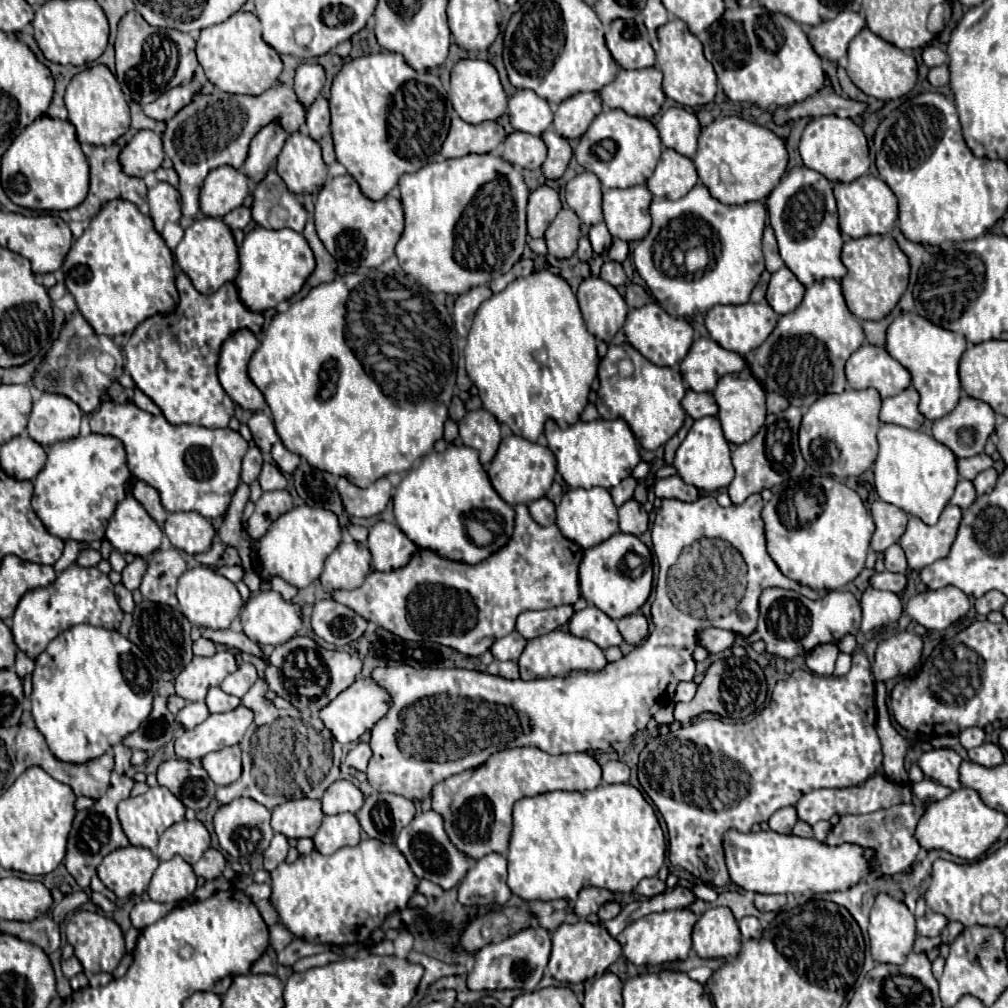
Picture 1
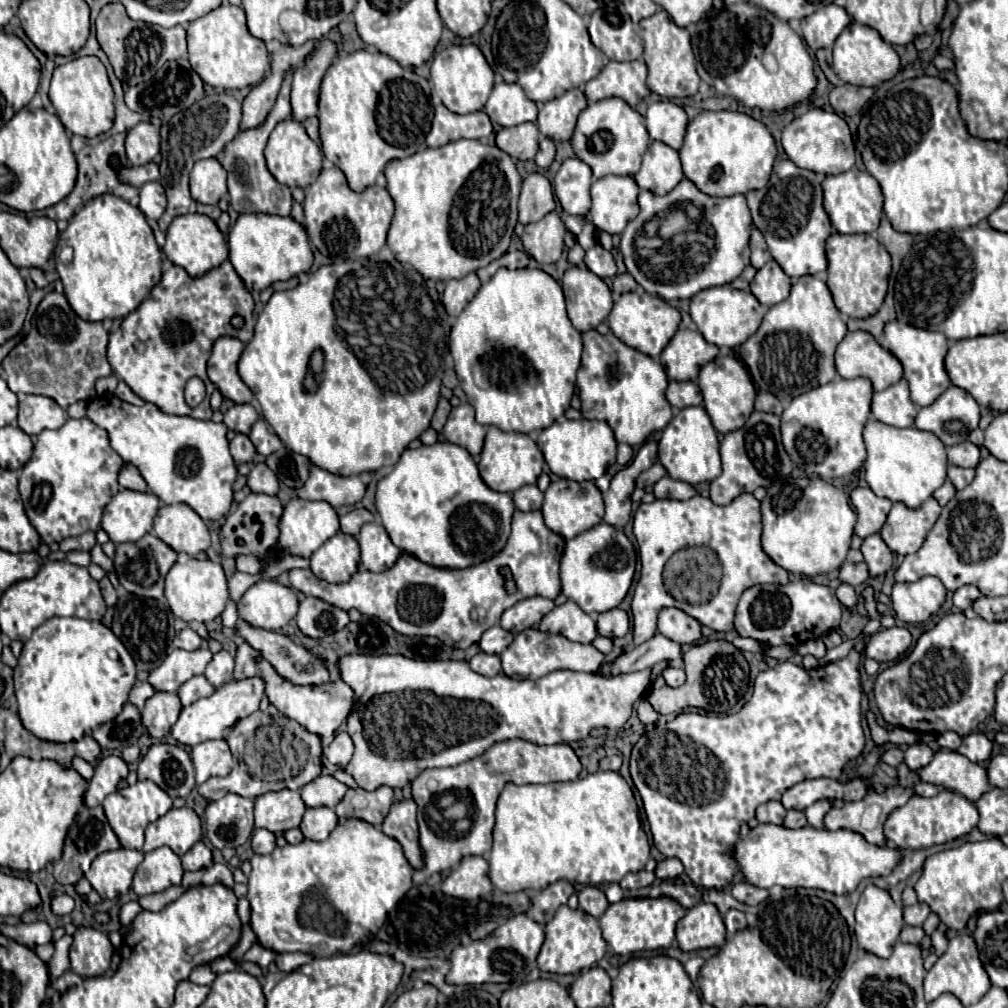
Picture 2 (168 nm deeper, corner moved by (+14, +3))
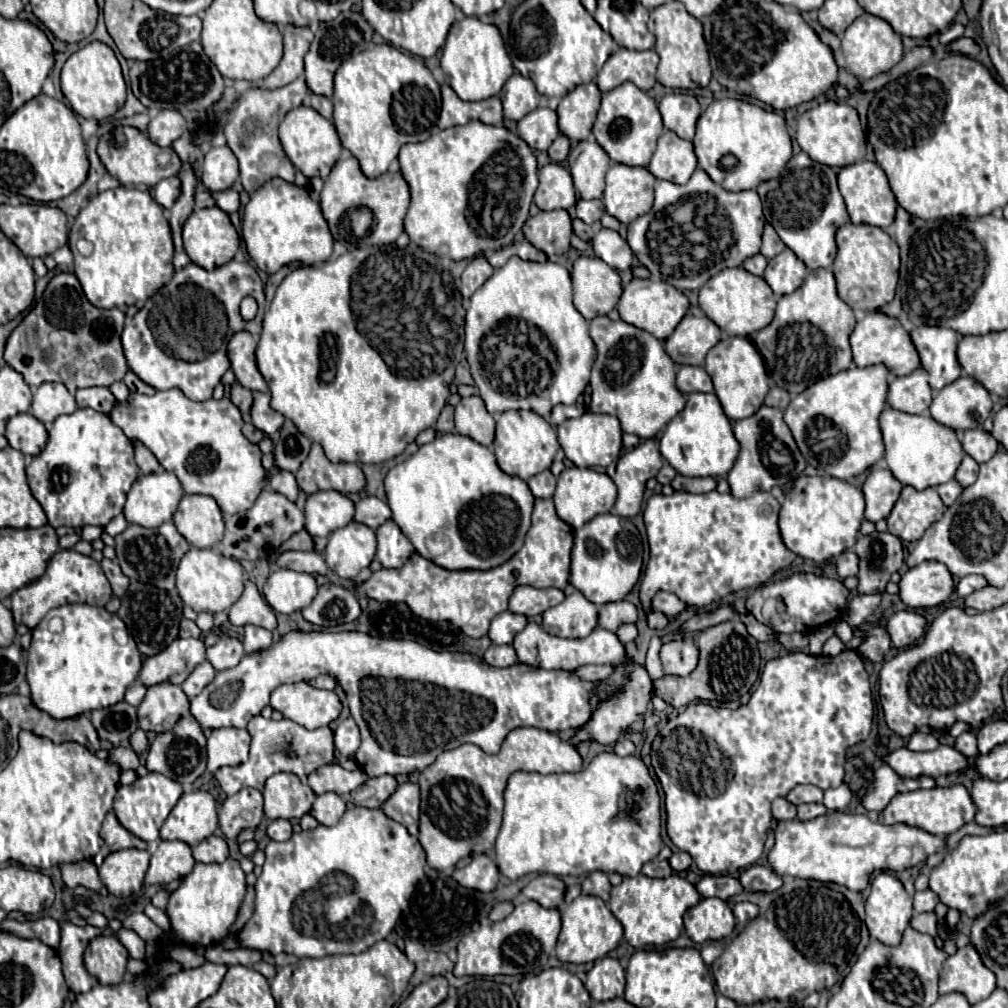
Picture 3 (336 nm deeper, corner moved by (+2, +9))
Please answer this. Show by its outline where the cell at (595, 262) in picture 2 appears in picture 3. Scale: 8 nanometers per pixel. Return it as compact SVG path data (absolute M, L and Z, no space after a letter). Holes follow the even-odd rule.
M601 228L595 238L591 240L595 256L607 262L615 270L629 270L633 262L633 252L629 244L619 236L619 232Z

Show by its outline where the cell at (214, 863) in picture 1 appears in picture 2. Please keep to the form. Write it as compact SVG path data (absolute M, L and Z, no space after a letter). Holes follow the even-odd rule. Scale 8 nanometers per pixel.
M197 842L181 860L183 860L183 870L201 870L213 864L211 850L203 842Z

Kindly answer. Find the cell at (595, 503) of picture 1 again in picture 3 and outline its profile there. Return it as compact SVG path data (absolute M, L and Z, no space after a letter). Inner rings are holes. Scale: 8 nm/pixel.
M565 468L557 478L557 490L553 494L553 501L557 514L563 522L567 522L571 528L581 528L589 518L595 518L597 514L611 512L613 502L617 498L617 486L607 474L601 474L591 468Z

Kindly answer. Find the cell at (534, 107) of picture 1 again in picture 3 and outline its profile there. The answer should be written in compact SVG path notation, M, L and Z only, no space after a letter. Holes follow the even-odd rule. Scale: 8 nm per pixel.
M517 72L505 82L499 98L503 102L503 118L507 120L521 120L541 104L541 94L533 86L533 80Z

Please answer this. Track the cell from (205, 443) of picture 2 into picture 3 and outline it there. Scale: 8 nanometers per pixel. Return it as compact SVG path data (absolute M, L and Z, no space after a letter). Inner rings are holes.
M179 388L153 396L133 392L125 402L115 404L109 418L127 438L141 440L165 470L175 472L187 494L213 496L227 516L249 510L269 482L261 464L263 454L243 436L239 408L229 398L191 402Z

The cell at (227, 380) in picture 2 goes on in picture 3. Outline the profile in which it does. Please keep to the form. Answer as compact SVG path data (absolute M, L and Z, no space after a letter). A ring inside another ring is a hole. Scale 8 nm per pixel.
M237 332L229 342L229 360L231 368L237 376L237 382L249 390L267 392L267 382L261 376L257 362L255 362L255 348L257 342L249 332Z

